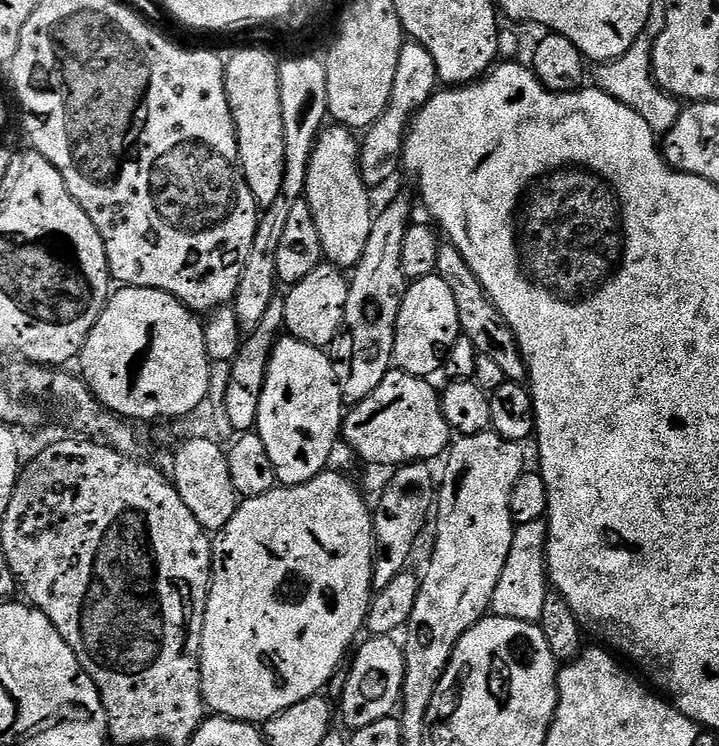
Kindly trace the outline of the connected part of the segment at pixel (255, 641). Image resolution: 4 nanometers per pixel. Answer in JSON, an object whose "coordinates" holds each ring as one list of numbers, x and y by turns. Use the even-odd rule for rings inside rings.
{"coordinates":[[325,470,305,484,277,486,258,498,239,501,234,518,224,527,212,554,212,585,208,587,208,601,200,647,200,689,209,713,231,720,244,720,259,725,274,718,282,710,311,696,319,696,329,687,336,672,341,671,344,655,353,651,356,635,366,628,368,610,372,606,372,565,376,562,376,531,372,529,373,509,368,508,362,493,352,480,340,472]]}

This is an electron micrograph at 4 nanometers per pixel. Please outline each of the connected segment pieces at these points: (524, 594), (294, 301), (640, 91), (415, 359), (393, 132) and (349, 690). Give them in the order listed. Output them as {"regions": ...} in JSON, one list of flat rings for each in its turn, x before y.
{"regions":[[[545,519,515,527,510,554,507,555,506,566,495,587,491,606,493,615,532,623,540,620,548,593,547,546,548,525]],[[321,262,314,270,314,274,302,278,302,282,291,285,284,296,284,328,287,335,315,348,327,349,335,344,346,314,349,283,349,277,336,265]],[[642,35,636,39,634,46,626,50,617,60,609,60,601,63,596,72,595,87,601,88,610,98,616,98,622,102,622,106,630,106,634,114,650,126,650,130,657,134,663,134,678,122,682,111,682,104,677,97,669,96,652,76,652,40,647,35]],[[433,274,409,283,398,310,396,337,394,338,394,364,406,374,425,378,435,377,435,372,445,367,448,352,461,336,457,303,453,291,438,275]],[[406,42,398,54,398,74,394,74,394,90,390,94,388,109,375,120,371,128,363,133,360,145,360,173,369,189,380,188,392,175,402,168,404,141,407,137,413,115,420,111,431,96,438,90,440,75,430,58,426,44]],[[372,636,355,649,356,658,352,669,347,669,344,693,338,698,338,716,344,719,345,729,370,726,370,722,378,722,378,718,386,718,397,711,404,685,404,649,394,641,392,636]]]}

